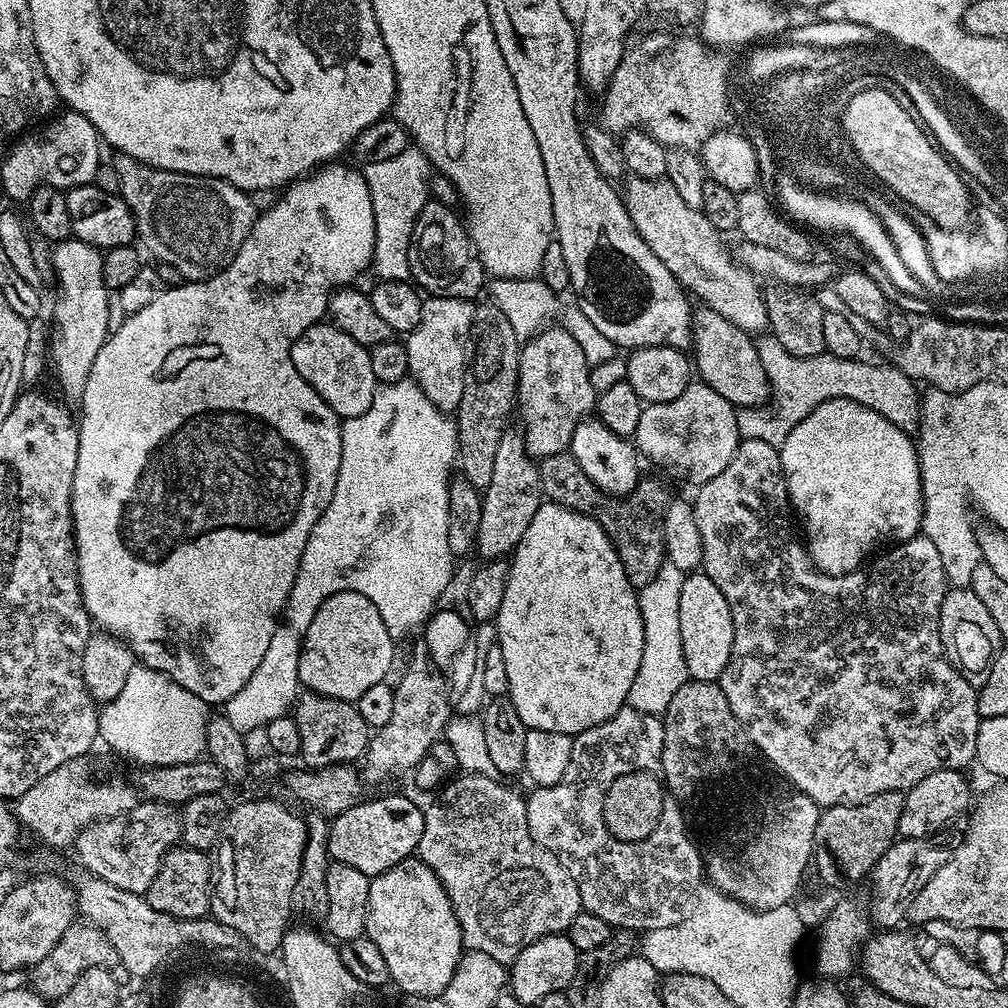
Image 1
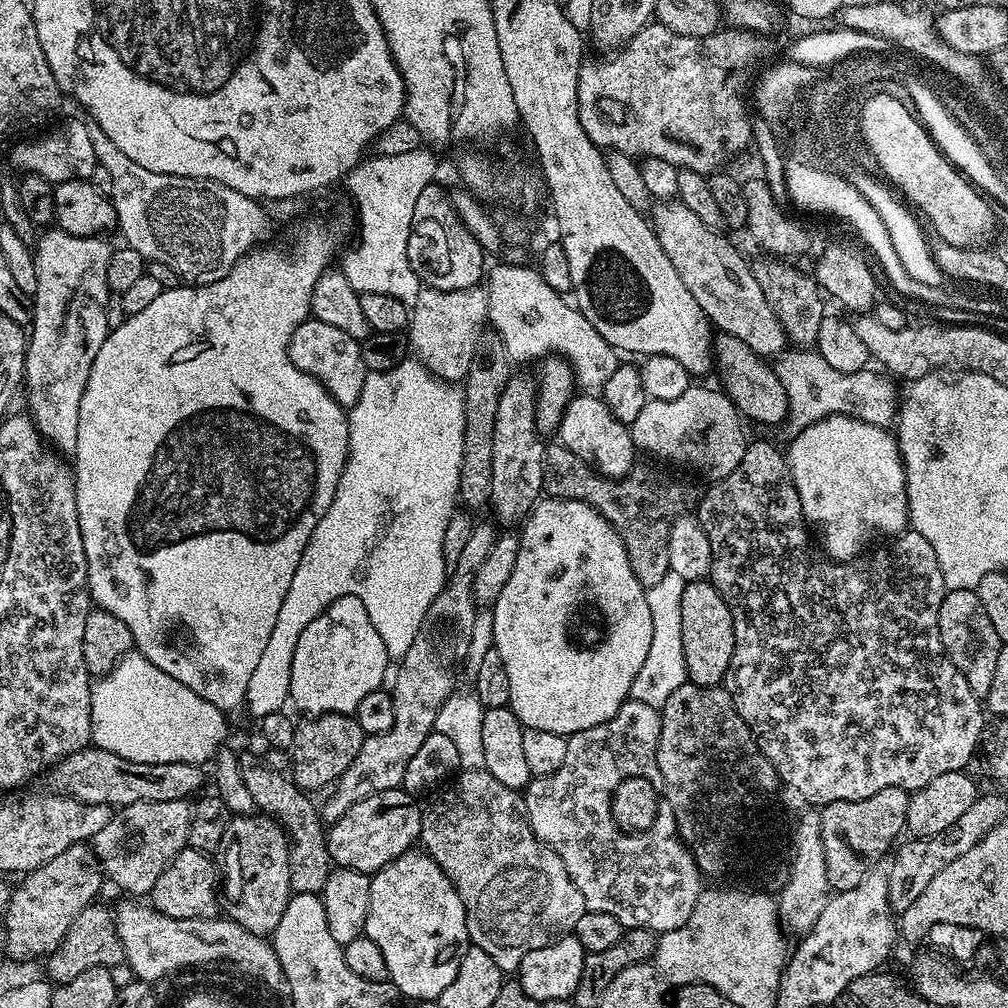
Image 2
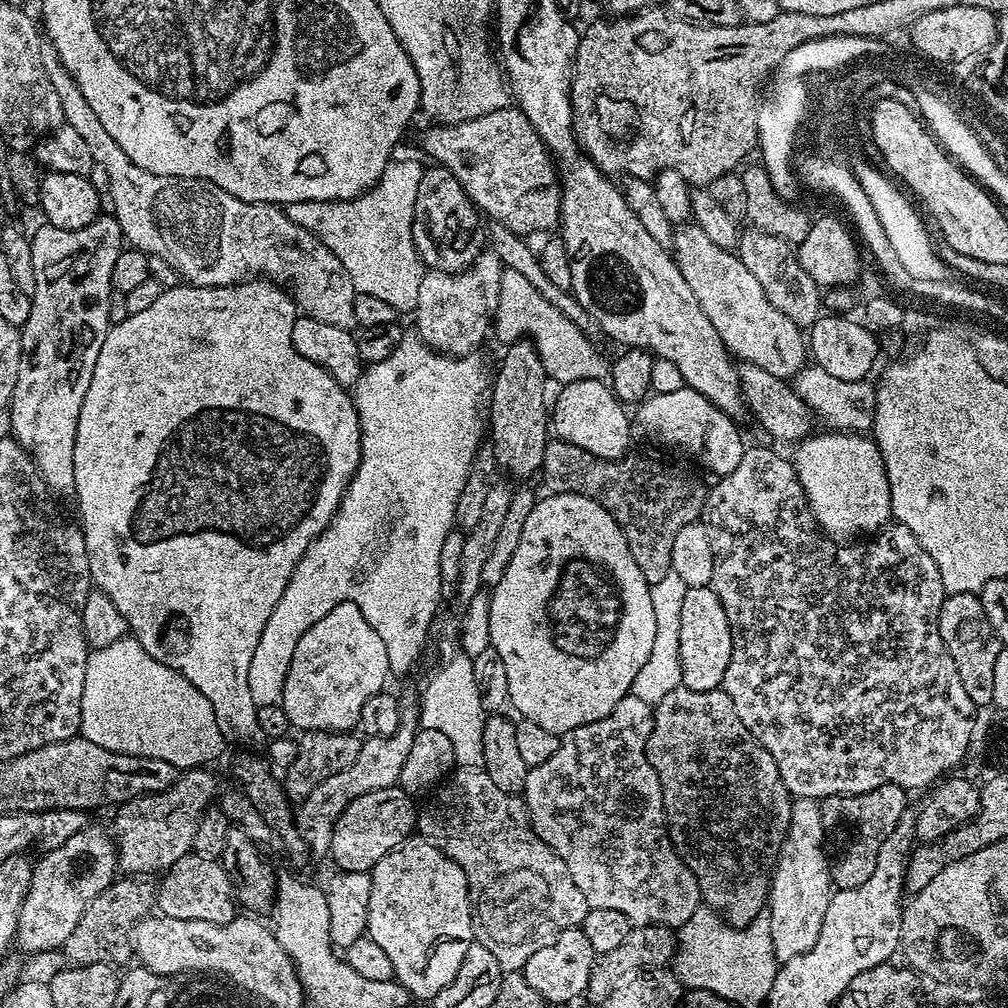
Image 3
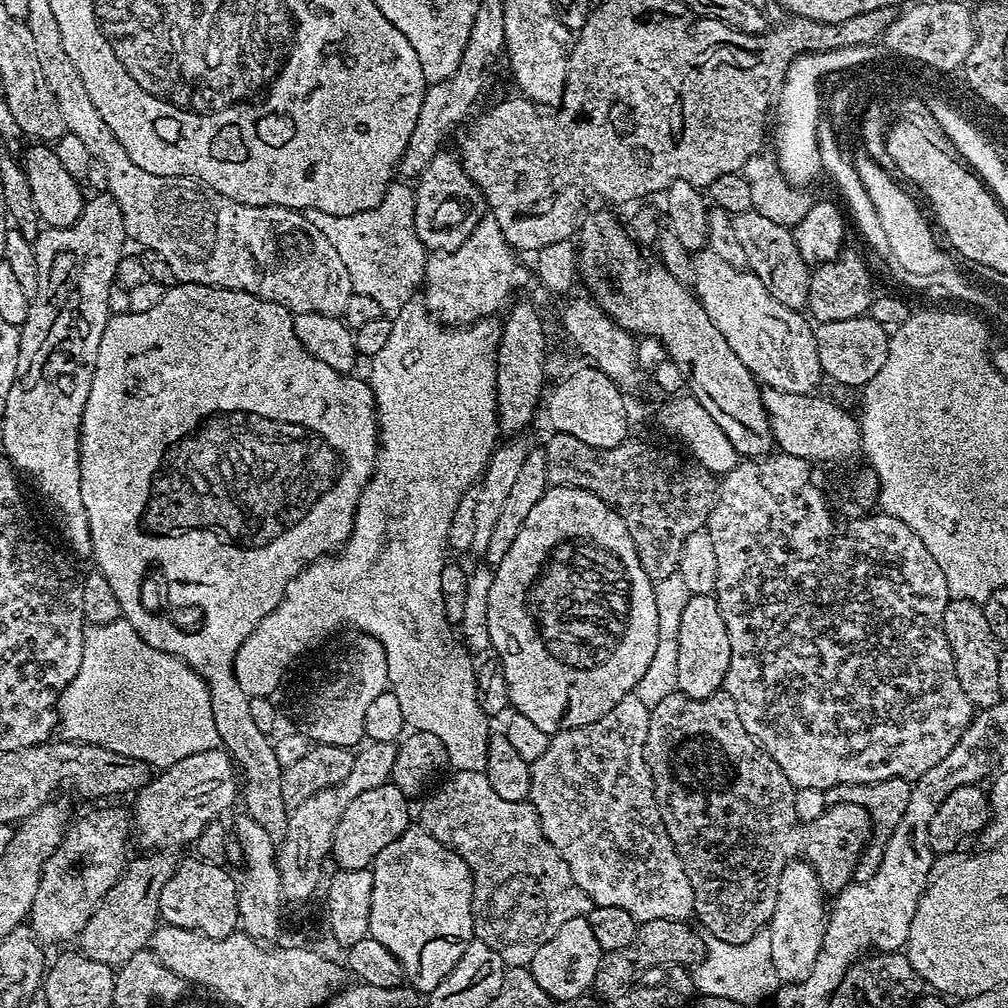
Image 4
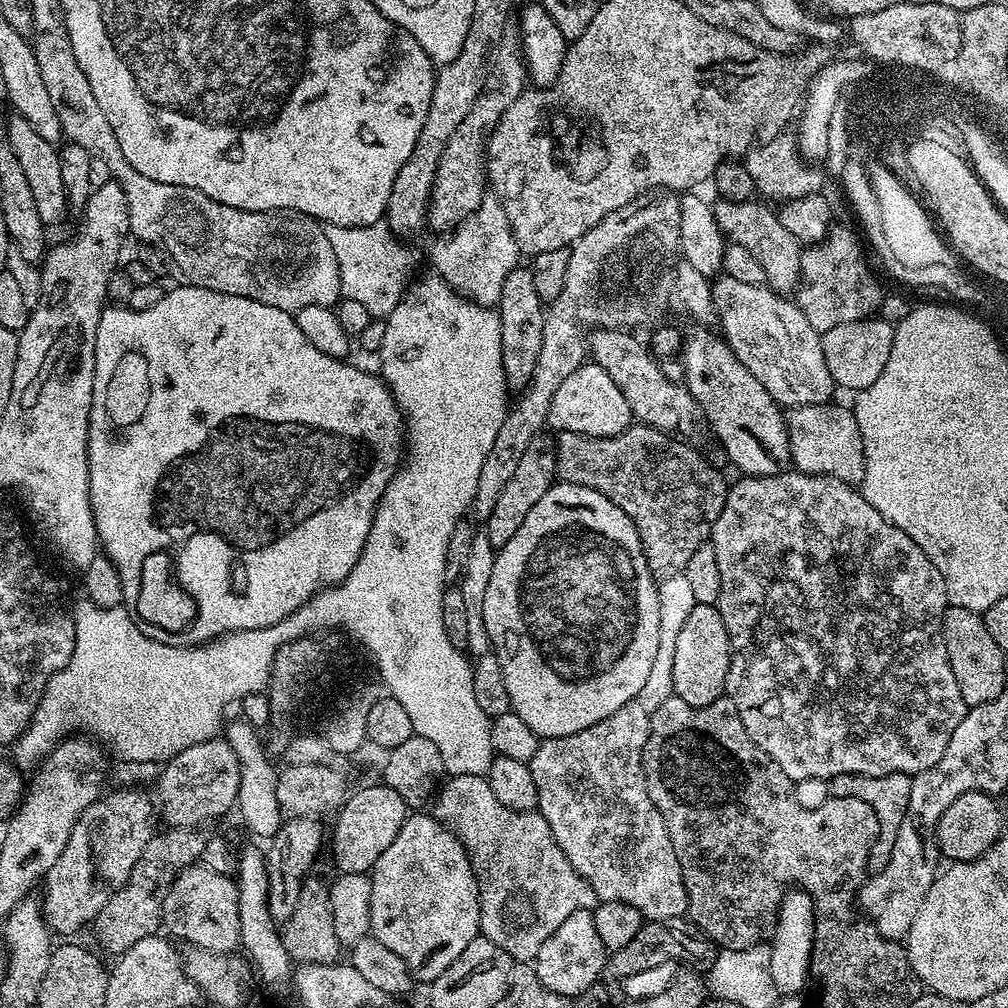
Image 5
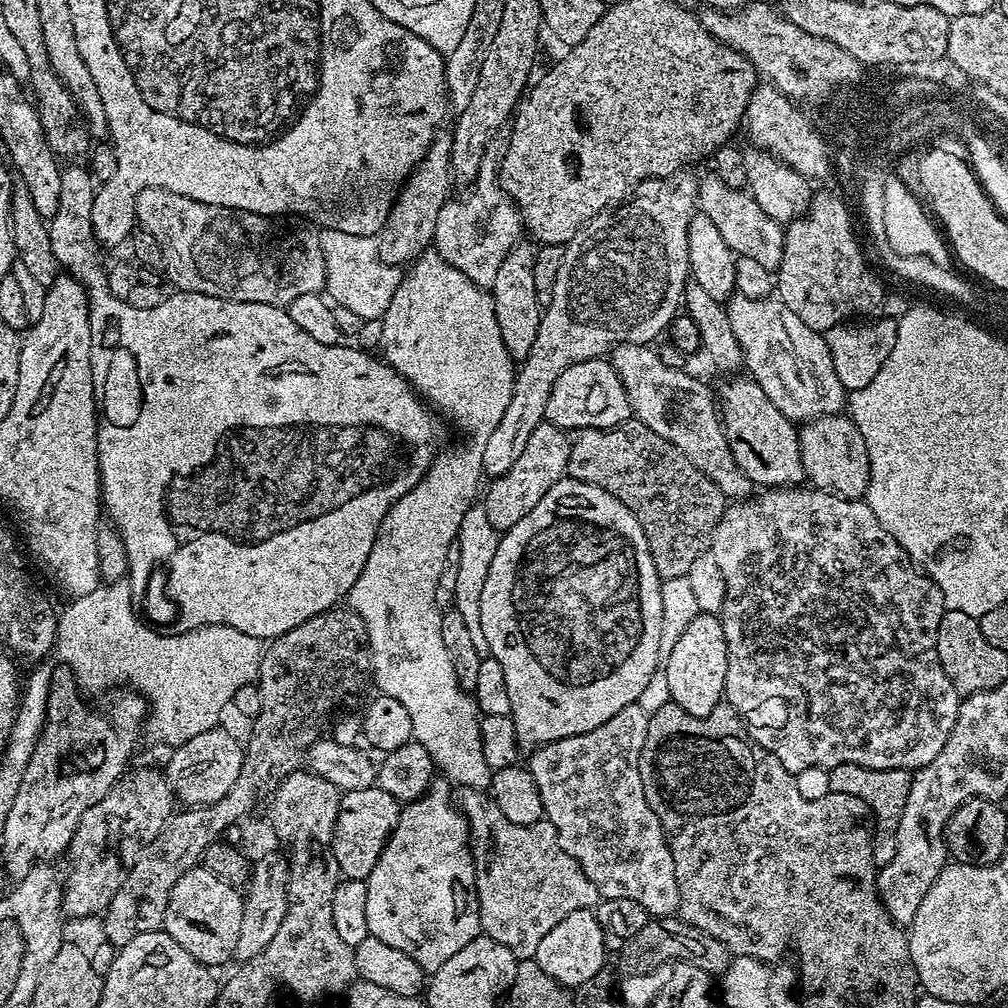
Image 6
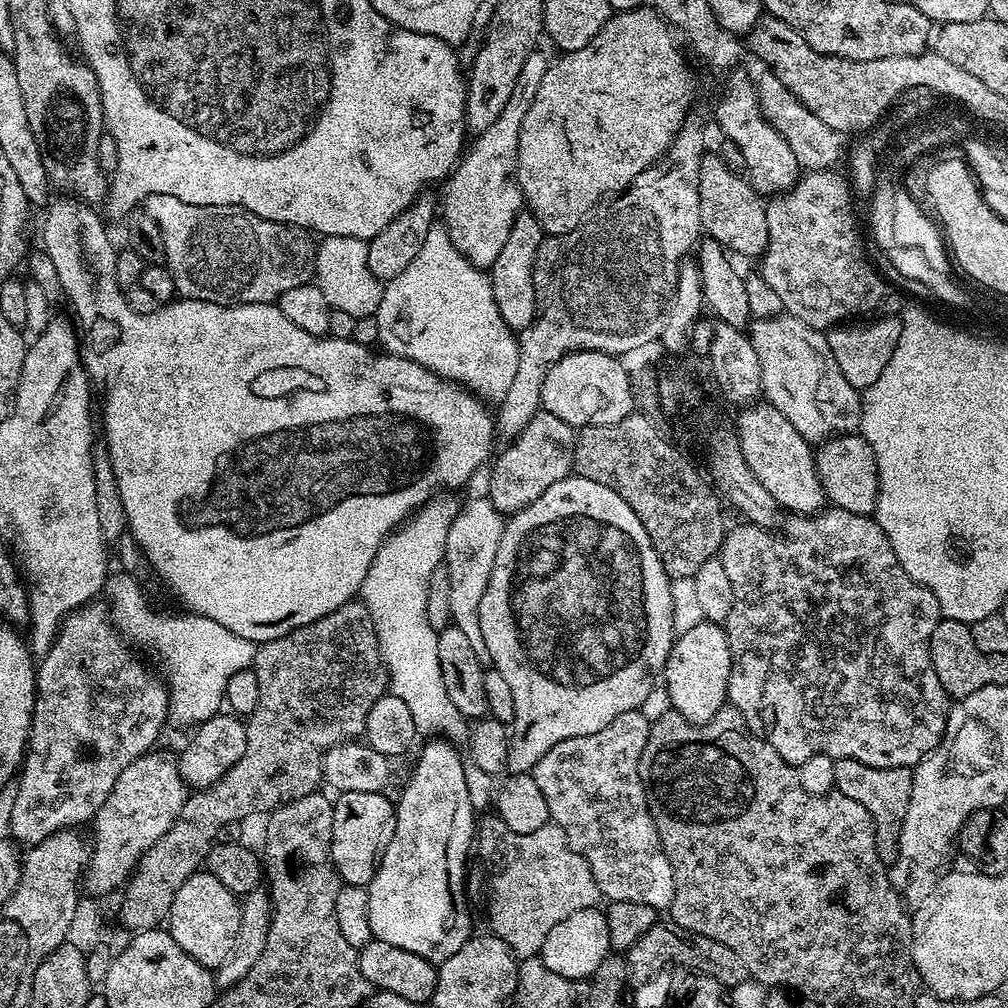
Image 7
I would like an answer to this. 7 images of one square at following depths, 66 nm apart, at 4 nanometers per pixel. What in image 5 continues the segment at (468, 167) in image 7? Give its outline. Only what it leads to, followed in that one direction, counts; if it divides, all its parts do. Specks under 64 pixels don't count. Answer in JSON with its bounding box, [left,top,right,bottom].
[432,195,522,305]

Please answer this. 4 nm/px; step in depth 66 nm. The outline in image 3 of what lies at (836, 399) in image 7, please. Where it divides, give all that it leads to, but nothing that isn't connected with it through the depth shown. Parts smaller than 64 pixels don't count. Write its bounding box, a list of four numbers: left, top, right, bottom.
[672,226,806,381]

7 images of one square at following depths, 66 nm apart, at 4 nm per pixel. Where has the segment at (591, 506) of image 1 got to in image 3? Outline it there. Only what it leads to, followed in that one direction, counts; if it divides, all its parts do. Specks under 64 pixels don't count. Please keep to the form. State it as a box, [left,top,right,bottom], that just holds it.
[538,439,708,585]

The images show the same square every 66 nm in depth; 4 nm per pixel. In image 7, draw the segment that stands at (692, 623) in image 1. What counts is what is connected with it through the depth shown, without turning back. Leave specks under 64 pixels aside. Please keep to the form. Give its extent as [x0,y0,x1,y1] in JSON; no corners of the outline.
[662,620,732,724]

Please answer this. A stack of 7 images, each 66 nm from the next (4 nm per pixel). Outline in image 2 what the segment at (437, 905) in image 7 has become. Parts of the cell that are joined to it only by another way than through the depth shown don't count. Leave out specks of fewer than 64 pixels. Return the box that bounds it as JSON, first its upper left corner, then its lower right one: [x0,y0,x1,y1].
[364,846,470,1001]

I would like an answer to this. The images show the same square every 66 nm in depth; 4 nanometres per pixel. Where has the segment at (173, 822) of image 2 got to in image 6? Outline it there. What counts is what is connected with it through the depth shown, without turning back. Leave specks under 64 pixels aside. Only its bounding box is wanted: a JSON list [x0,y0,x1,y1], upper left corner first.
[166,726,245,806]

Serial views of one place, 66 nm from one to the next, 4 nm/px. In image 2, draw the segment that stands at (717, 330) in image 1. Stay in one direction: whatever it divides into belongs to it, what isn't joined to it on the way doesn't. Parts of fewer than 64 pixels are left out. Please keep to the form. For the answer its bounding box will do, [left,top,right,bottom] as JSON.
[712,332,788,425]

